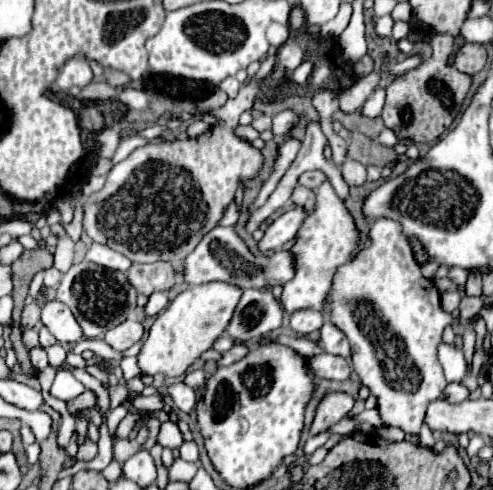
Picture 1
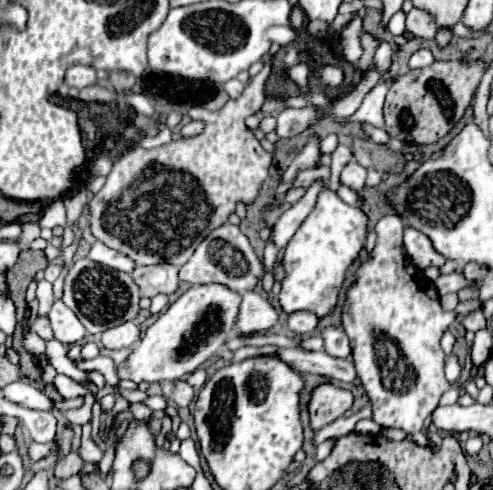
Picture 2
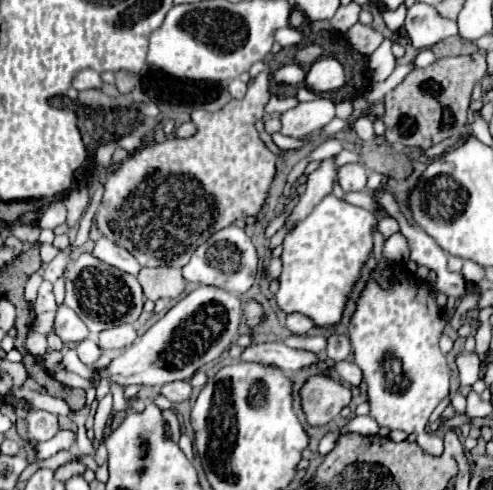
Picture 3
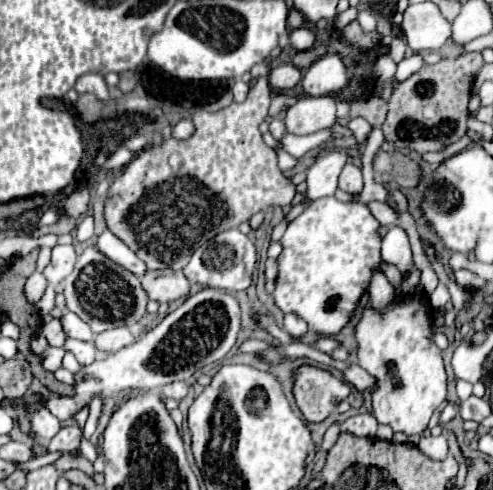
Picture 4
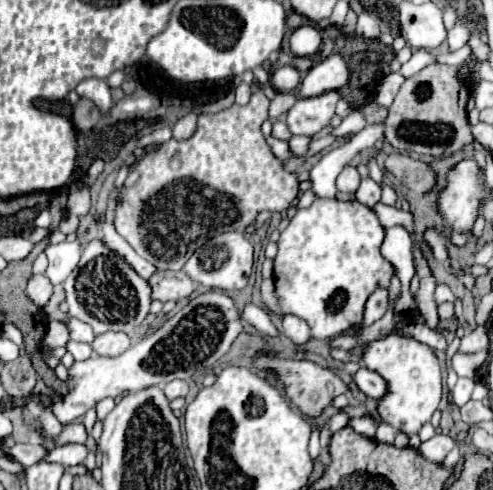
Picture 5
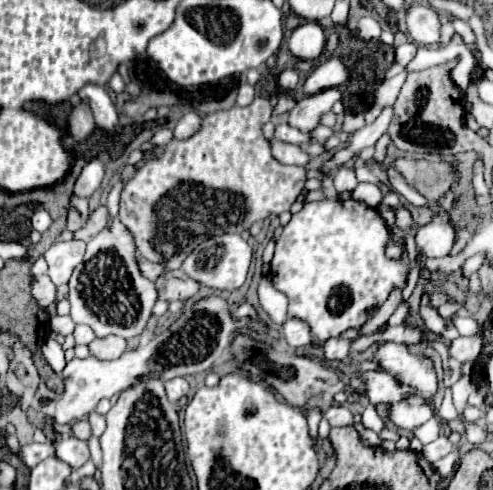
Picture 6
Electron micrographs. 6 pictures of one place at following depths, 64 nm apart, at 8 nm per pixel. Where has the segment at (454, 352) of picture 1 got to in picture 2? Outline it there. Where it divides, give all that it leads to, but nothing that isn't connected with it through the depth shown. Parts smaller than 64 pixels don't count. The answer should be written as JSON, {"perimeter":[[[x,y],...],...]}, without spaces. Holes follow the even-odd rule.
{"perimeter":[[[448,354],[444,368],[446,368],[446,380],[448,380],[450,384],[454,384],[454,382],[460,378],[460,372],[462,372],[462,364],[460,364],[458,356],[456,356],[456,354]]]}

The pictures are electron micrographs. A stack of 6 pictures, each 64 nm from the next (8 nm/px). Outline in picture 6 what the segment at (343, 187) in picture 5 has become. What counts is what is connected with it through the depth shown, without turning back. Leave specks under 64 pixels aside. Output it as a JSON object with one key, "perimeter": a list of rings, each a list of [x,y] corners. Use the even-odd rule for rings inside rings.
{"perimeter":[[[340,168],[340,172],[336,174],[336,180],[334,180],[334,188],[338,192],[352,192],[356,188],[358,180],[356,180],[356,174],[352,168]]]}

